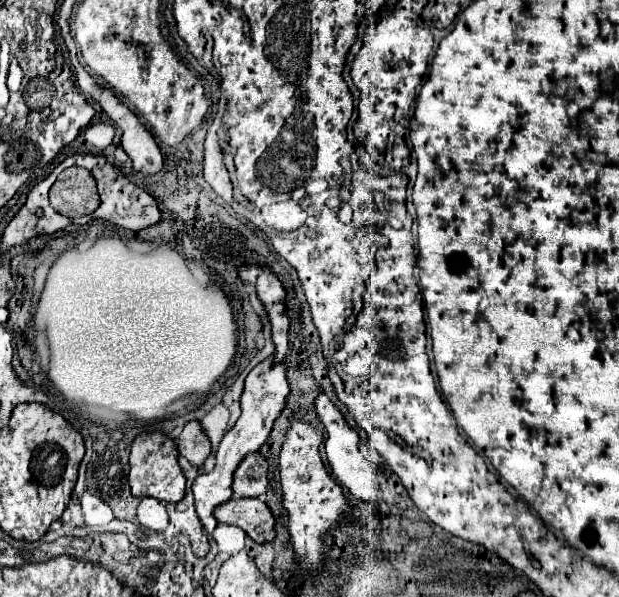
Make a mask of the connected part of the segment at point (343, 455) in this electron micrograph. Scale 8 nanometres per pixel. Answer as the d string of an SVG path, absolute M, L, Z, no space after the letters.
M319 393L315 397L315 413L319 417L319 421L323 423L325 431L327 431L327 437L325 437L325 449L327 449L327 461L329 461L329 467L333 471L333 475L339 479L339 483L357 499L365 501L365 503L371 503L375 505L377 503L377 495L379 495L379 485L377 485L377 475L375 475L375 469L371 467L371 463L361 455L359 447L357 447L357 433L345 423L341 411L329 401L329 397L325 393Z

